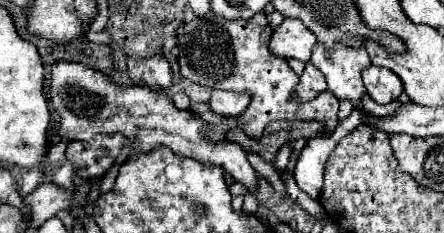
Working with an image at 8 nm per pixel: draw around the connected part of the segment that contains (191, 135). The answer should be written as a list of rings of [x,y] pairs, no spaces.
[[[60,60],[52,64],[50,90],[46,92],[46,98],[60,114],[60,138],[92,140],[96,134],[118,132],[126,138],[134,138],[130,150],[150,152],[152,148],[168,146],[180,156],[190,156],[200,162],[222,166],[228,174],[234,176],[236,182],[242,182],[250,194],[258,194],[256,172],[250,166],[246,152],[238,144],[208,144],[206,140],[200,140],[200,128],[204,128],[206,122],[194,116],[190,110],[176,110],[174,102],[164,92],[156,92],[140,84],[118,86],[100,70]]]

